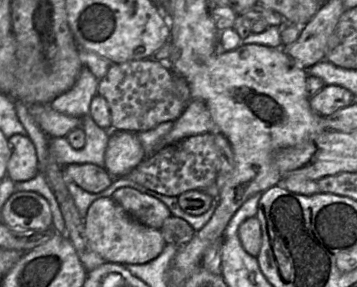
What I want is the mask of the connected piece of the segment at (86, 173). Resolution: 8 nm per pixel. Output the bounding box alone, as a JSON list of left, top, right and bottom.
[63,163,114,193]

